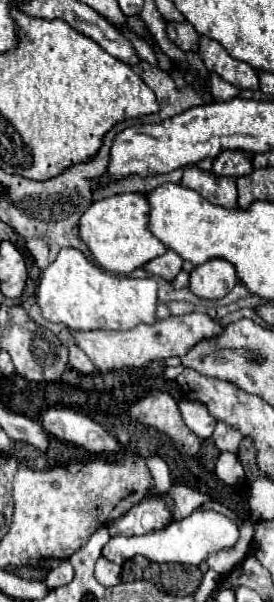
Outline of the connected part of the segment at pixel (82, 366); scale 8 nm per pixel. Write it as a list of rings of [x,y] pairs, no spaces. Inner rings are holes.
[[[76,343],[68,345],[68,351],[70,351],[70,367],[74,367],[78,373],[92,373],[94,371],[94,365],[90,363],[86,353]]]

